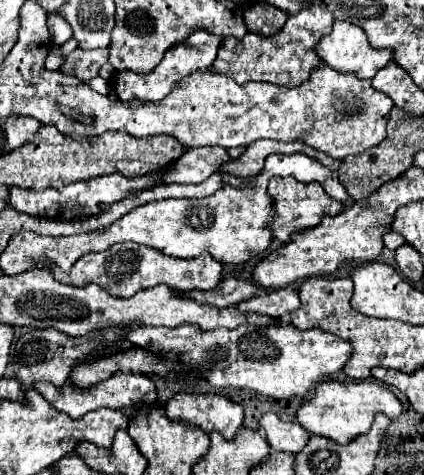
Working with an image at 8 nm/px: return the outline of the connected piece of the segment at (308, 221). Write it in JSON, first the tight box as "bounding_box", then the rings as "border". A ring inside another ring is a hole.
{"bounding_box":[268,177,344,243],"border":[[[274,177],[268,183],[268,193],[274,199],[274,211],[276,211],[276,217],[274,217],[274,223],[272,223],[272,233],[282,243],[288,243],[292,233],[304,231],[308,227],[316,227],[324,215],[338,215],[344,209],[344,203],[334,201],[322,189],[322,185],[316,183],[316,181],[312,181],[312,183],[300,183],[294,177],[286,177],[286,179]]]}

